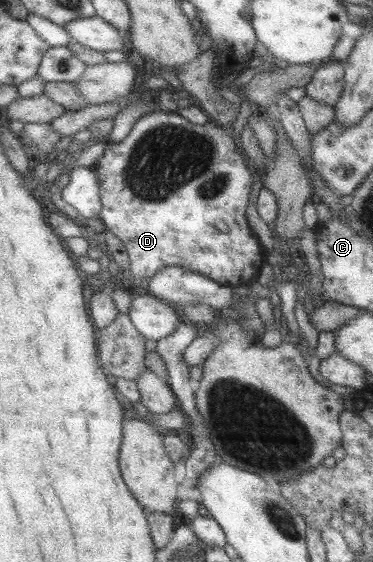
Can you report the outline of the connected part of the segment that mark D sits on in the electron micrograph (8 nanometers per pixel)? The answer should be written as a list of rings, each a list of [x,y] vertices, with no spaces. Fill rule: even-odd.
[[[158,109],[156,112],[153,111],[140,117],[123,141],[109,141],[103,157],[101,157],[93,169],[99,174],[99,182],[103,183],[103,211],[100,218],[109,231],[121,240],[130,259],[129,273],[123,278],[127,284],[146,286],[159,270],[174,265],[188,267],[226,286],[248,287],[253,282],[253,277],[256,278],[254,281],[257,281],[259,270],[267,262],[266,258],[268,255],[266,255],[265,248],[260,243],[258,237],[249,227],[249,219],[247,219],[247,207],[249,207],[249,201],[251,201],[255,177],[253,177],[251,169],[247,167],[243,155],[237,150],[233,136],[221,125],[214,122],[199,125],[189,121],[183,115],[179,115],[176,111],[168,112]],[[217,223],[224,223],[228,227],[227,231],[223,231]]]

